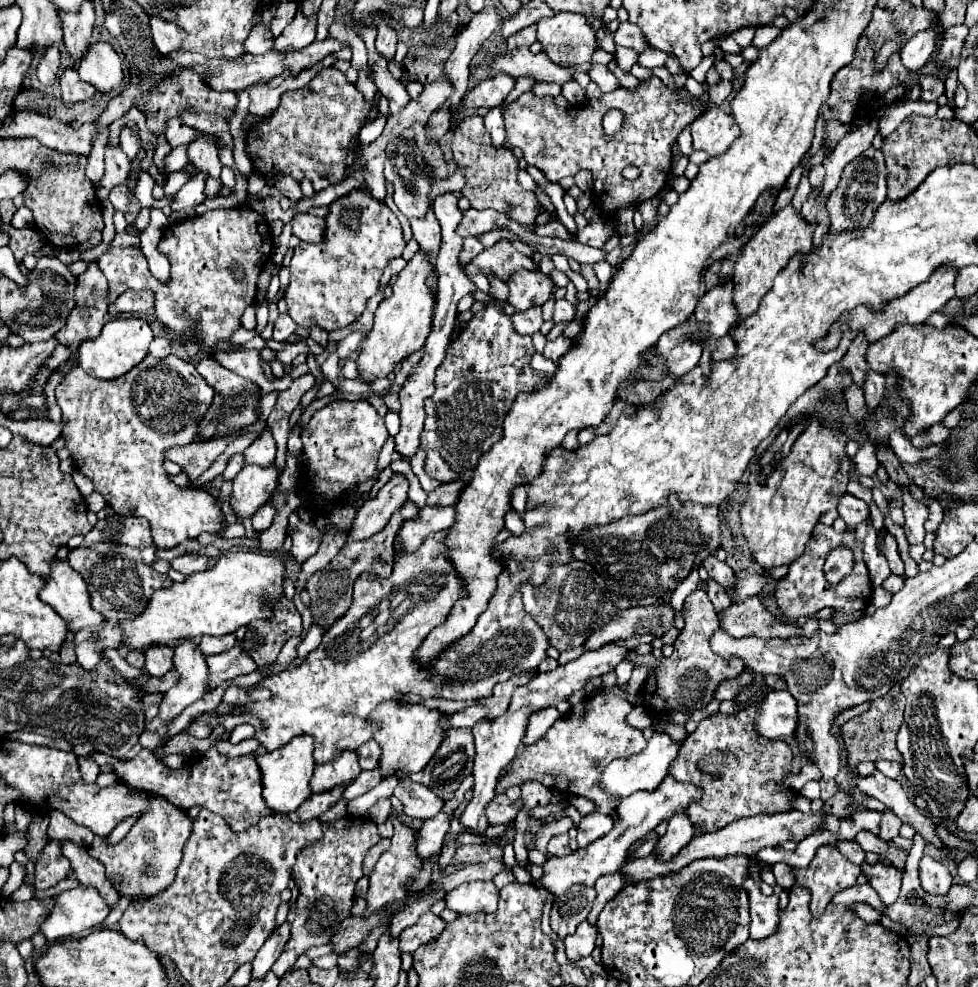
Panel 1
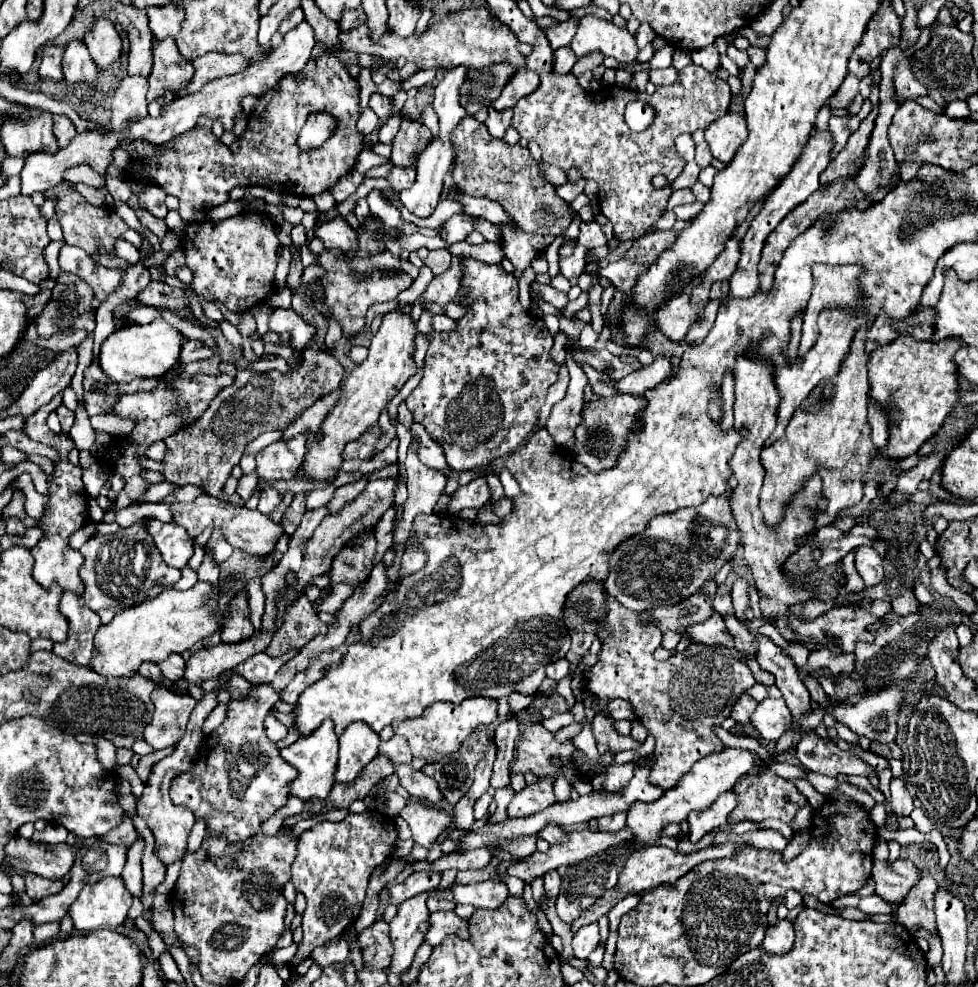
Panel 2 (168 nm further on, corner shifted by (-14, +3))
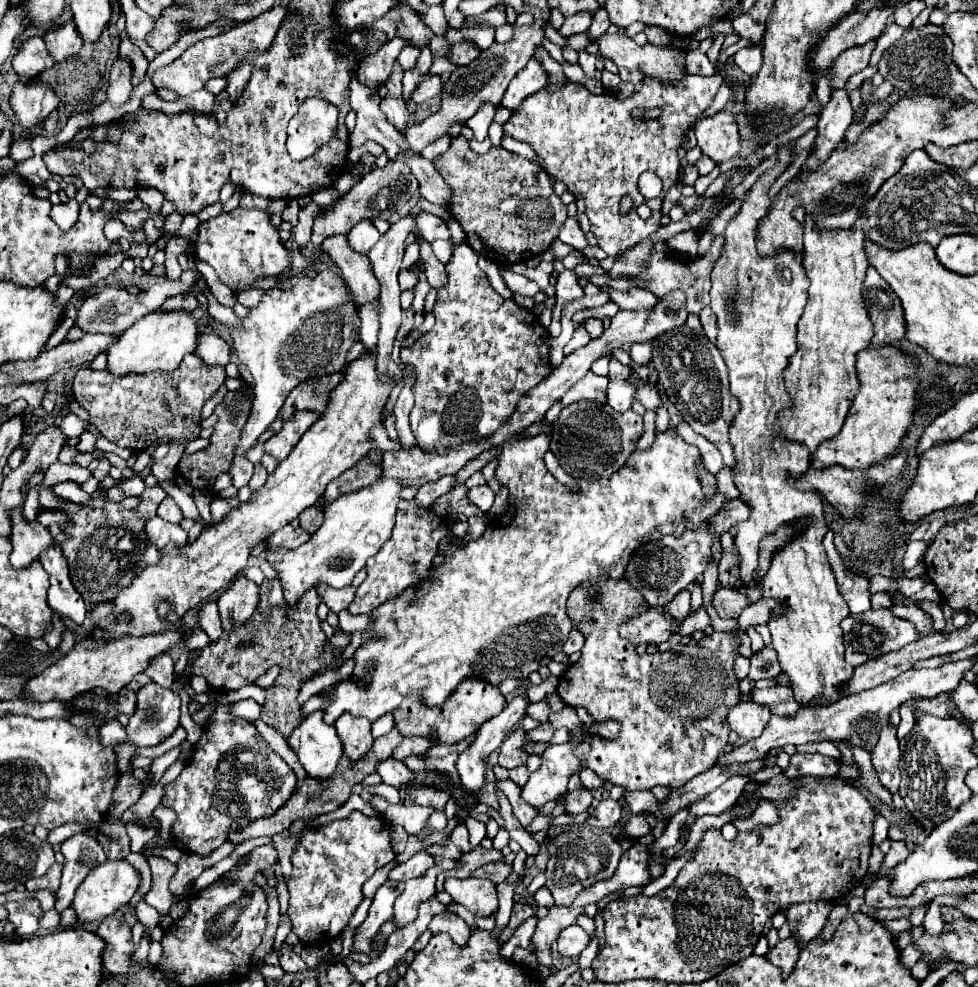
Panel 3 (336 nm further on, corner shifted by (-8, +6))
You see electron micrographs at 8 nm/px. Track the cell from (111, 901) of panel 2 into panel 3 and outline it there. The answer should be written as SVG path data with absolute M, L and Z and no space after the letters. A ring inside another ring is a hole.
M105 861L101 865L97 865L87 879L79 885L75 899L73 899L73 909L77 913L77 921L79 923L93 923L93 921L101 921L105 917L111 917L115 911L119 911L123 905L129 903L129 899L133 897L133 893L139 887L139 871L135 867L131 867L127 861Z

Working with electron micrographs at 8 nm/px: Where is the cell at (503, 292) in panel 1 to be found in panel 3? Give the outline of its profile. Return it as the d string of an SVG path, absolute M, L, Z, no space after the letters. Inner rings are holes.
M457 245L457 247L453 247L453 255L451 255L449 263L445 265L445 269L447 269L447 283L443 287L439 287L439 291L437 291L437 303L433 307L433 313L435 313L435 319L437 319L435 327L431 331L427 331L423 337L419 337L413 345L401 349L401 359L405 363L411 363L415 367L415 371L417 371L415 385L413 385L415 405L413 405L413 411L411 411L411 429L413 429L413 435L417 439L417 445L421 449L425 449L425 451L447 453L447 449L457 449L463 443L477 441L477 439L489 439L501 425L505 425L509 421L509 417L517 409L517 403L527 395L527 391L533 389L535 385L539 385L551 373L551 363L549 363L549 333L547 333L547 329L539 323L539 319L537 319L537 315L533 311L529 311L525 307L519 307L515 301L503 299L499 293L495 293L495 289L491 287L487 275L479 269L477 259L479 259L479 255L469 245Z

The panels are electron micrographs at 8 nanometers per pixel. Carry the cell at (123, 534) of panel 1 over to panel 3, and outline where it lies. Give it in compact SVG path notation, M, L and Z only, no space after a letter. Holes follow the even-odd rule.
M153 517L147 521L145 525L145 533L149 537L149 541L153 545L157 545L159 549L167 547L167 545L175 545L175 547L185 547L187 543L187 533L181 529L181 525L175 525L175 523L169 523L161 517Z

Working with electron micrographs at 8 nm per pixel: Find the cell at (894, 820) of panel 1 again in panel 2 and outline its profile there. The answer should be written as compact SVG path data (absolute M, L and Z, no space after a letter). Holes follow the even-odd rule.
M907 774L891 778L891 808L897 816L909 816L913 810L913 798L907 790Z

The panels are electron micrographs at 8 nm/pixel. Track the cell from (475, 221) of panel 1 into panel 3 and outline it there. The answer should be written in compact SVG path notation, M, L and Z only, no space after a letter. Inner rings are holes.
M419 213L417 215L417 229L423 235L425 241L437 241L437 239L451 239L449 227L445 219L431 215L431 213Z

